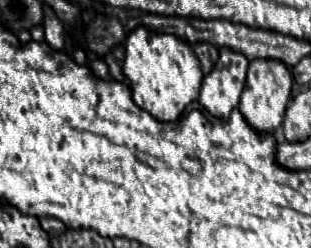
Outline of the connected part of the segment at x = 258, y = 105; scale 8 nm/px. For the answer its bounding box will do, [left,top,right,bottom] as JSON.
[240,60,292,132]

